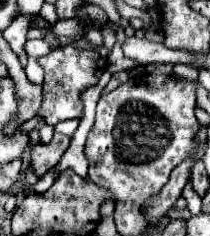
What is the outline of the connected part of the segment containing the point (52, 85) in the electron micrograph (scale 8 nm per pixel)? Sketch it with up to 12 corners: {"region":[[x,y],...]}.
{"region":[[75,44],[39,58],[53,126],[81,118],[79,94],[99,80],[107,58]]}

